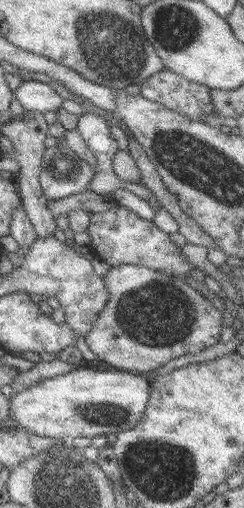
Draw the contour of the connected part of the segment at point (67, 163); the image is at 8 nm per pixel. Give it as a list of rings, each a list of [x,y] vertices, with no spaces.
[[[46,148],[41,160],[39,186],[48,200],[85,191],[94,175],[85,161],[63,148]]]

